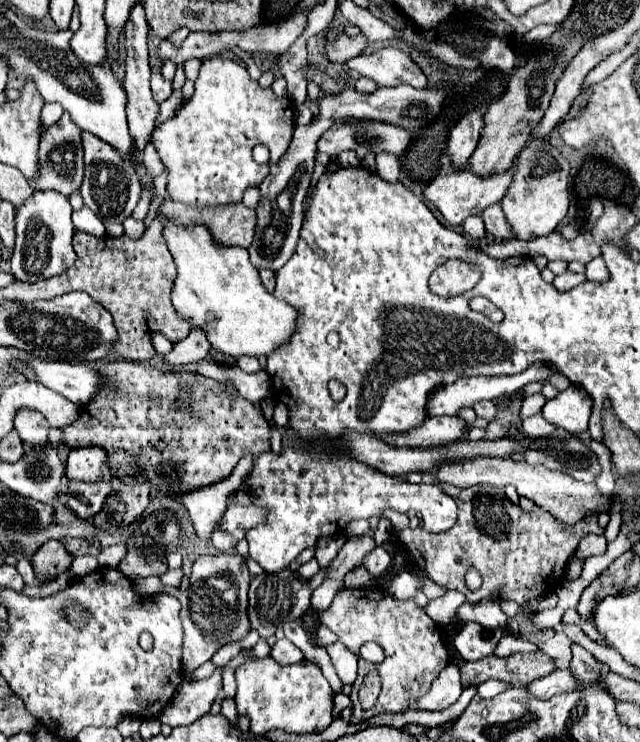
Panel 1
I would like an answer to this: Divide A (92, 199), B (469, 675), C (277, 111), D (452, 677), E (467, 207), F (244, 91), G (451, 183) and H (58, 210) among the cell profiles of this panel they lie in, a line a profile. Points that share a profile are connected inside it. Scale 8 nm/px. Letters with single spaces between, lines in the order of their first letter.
A
B
C F
D
E G
H

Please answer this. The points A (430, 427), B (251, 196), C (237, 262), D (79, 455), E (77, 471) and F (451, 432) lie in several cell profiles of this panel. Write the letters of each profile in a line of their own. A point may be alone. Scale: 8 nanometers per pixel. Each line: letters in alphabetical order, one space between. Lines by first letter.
A F
B
C
D E

